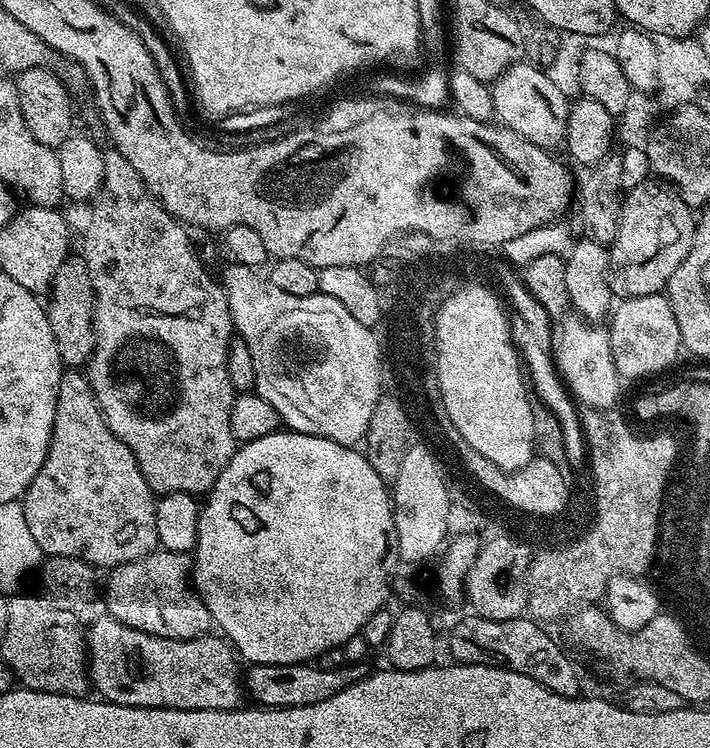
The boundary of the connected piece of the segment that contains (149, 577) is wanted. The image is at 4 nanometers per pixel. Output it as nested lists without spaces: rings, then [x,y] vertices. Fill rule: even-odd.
[[[157,550],[111,569],[107,573],[107,615],[146,634],[171,640],[192,640],[196,636],[209,635],[213,627],[212,615],[192,586],[192,562],[189,553]]]

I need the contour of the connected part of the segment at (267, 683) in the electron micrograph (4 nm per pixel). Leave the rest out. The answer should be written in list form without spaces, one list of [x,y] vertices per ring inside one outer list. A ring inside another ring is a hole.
[[[315,663],[302,664],[254,664],[246,672],[246,692],[253,696],[257,705],[266,708],[297,708],[298,706],[314,706],[314,702],[326,702],[326,698],[334,698],[346,686],[364,679],[366,668],[364,664],[348,664],[338,670],[322,670]]]

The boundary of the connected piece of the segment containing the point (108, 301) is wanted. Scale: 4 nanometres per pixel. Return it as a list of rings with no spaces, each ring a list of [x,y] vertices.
[[[115,150],[104,152],[104,177],[92,206],[92,217],[89,218],[88,229],[84,232],[84,252],[82,252],[82,258],[86,262],[92,279],[92,289],[96,295],[92,319],[96,334],[96,348],[92,351],[92,357],[88,359],[86,365],[88,384],[93,394],[96,395],[96,401],[100,403],[106,426],[110,426],[112,433],[122,442],[126,442],[126,446],[130,446],[153,493],[189,492],[194,497],[207,494],[214,486],[214,482],[218,482],[218,474],[226,470],[230,458],[236,453],[238,447],[238,442],[234,438],[234,430],[230,428],[230,410],[234,391],[230,382],[230,373],[227,370],[228,351],[234,339],[234,329],[230,306],[221,281],[217,277],[215,280],[204,269],[204,264],[200,261],[200,256],[196,253],[191,238],[188,237],[189,229],[179,220],[174,219],[157,200],[150,196],[138,170],[134,170],[134,166],[130,166],[130,162],[126,162],[126,158],[122,158],[120,152]]]

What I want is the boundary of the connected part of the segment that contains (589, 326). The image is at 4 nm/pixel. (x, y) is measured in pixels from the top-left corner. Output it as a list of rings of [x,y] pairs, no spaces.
[[[568,318],[563,321],[562,327],[558,332],[558,343],[554,348],[554,359],[556,361],[556,370],[560,374],[564,387],[583,407],[603,408],[612,410],[617,407],[616,399],[620,396],[620,384],[622,378],[614,366],[614,354],[610,350],[610,338],[608,337],[607,327],[601,326],[596,322],[589,322],[583,318]]]

